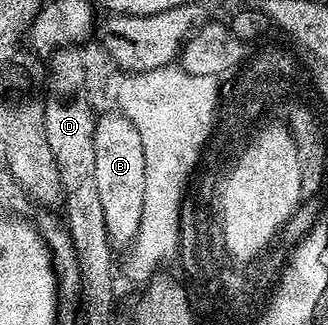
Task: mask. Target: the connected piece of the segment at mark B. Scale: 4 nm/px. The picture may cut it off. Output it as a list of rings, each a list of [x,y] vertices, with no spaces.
[[[120,112],[106,114],[94,124],[96,187],[103,205],[104,224],[111,243],[133,243],[144,204],[144,148],[134,125]]]

